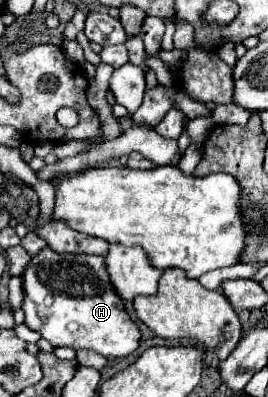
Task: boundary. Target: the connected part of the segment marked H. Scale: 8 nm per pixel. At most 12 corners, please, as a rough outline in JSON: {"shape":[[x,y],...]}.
{"shape":[[40,250],[26,326],[52,346],[124,358],[140,330],[104,256]]}

